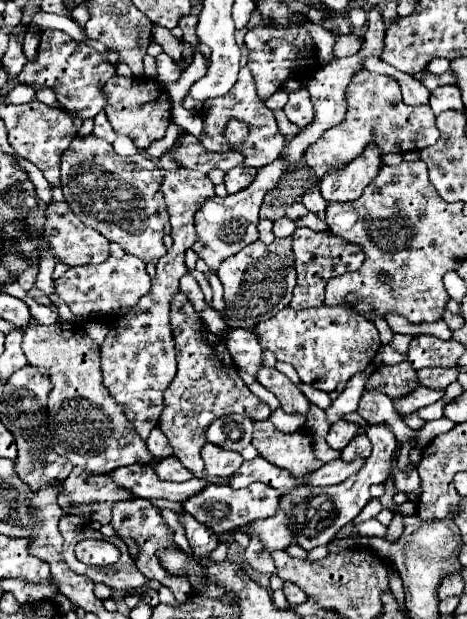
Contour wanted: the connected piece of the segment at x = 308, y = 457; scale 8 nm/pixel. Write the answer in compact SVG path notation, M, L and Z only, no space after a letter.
M270 420L254 422L252 444L262 458L292 472L292 476L306 476L324 464L322 460L314 458L312 436L306 430L282 434Z

